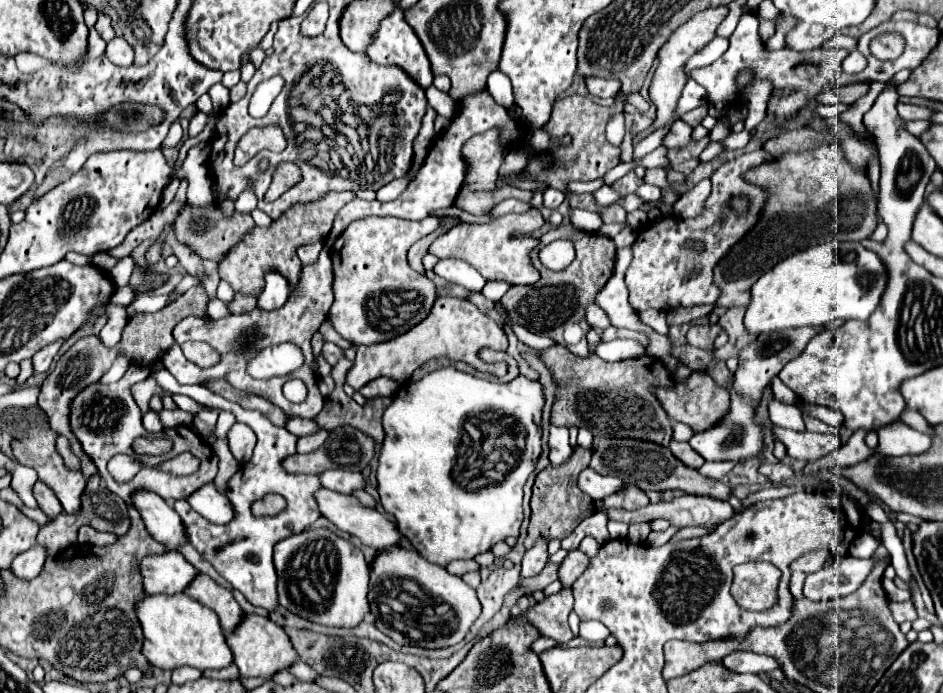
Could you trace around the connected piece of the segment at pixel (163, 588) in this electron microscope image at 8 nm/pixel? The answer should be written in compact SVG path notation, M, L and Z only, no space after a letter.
M176 550L152 554L140 562L146 594L178 594L192 582L198 570Z

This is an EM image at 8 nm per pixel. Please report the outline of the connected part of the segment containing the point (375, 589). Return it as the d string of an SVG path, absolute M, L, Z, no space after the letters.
M400 544L376 554L370 566L368 602L380 632L398 644L420 648L446 648L460 642L480 616L476 590L460 576L448 574L446 568L424 560L416 550Z

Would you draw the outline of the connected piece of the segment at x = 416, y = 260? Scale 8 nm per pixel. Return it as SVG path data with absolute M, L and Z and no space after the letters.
M452 218L448 220L448 224L444 224L444 228L436 228L436 232L432 232L432 234L428 234L428 236L424 236L422 240L418 240L412 248L410 248L410 252L408 252L408 262L410 262L410 266L416 270L416 272L420 272L420 274L424 274L424 266L422 266L422 256L428 252L428 248L430 248L430 244L438 238L438 236L442 236L442 234L446 234L450 228L454 228L456 226L456 222L452 222Z

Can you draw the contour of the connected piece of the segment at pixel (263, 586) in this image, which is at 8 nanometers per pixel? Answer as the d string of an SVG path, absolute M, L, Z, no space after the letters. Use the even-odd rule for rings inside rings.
M166 368L158 372L151 372L157 383L165 390L174 394L186 394L194 398L196 402L204 404L206 408L216 408L216 410L230 410L238 422L248 424L254 434L258 436L258 444L254 448L252 458L240 466L240 470L226 482L226 492L224 496L230 500L234 506L234 518L224 524L212 524L204 520L202 516L194 514L190 504L186 500L176 500L174 510L182 518L182 524L186 528L188 542L202 554L204 560L208 560L216 572L232 584L234 590L240 590L246 600L254 606L262 606L268 612L272 612L278 606L278 596L276 596L276 572L274 572L274 562L272 562L272 548L276 542L284 540L286 536L298 534L306 530L312 522L320 518L318 504L314 500L314 492L320 488L318 476L312 474L290 474L282 468L282 460L296 454L296 436L292 436L288 430L274 426L256 410L246 410L236 402L228 402L226 398L202 388L202 386L180 386L175 378ZM266 494L280 494L286 500L284 512L278 512L276 516L268 518L256 518L252 514L252 502L262 500Z

